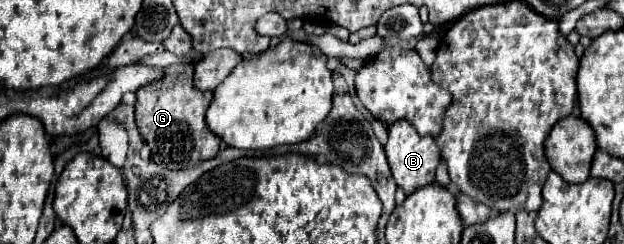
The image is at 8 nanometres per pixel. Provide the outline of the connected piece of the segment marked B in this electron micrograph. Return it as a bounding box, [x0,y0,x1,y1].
[385,121,441,195]

